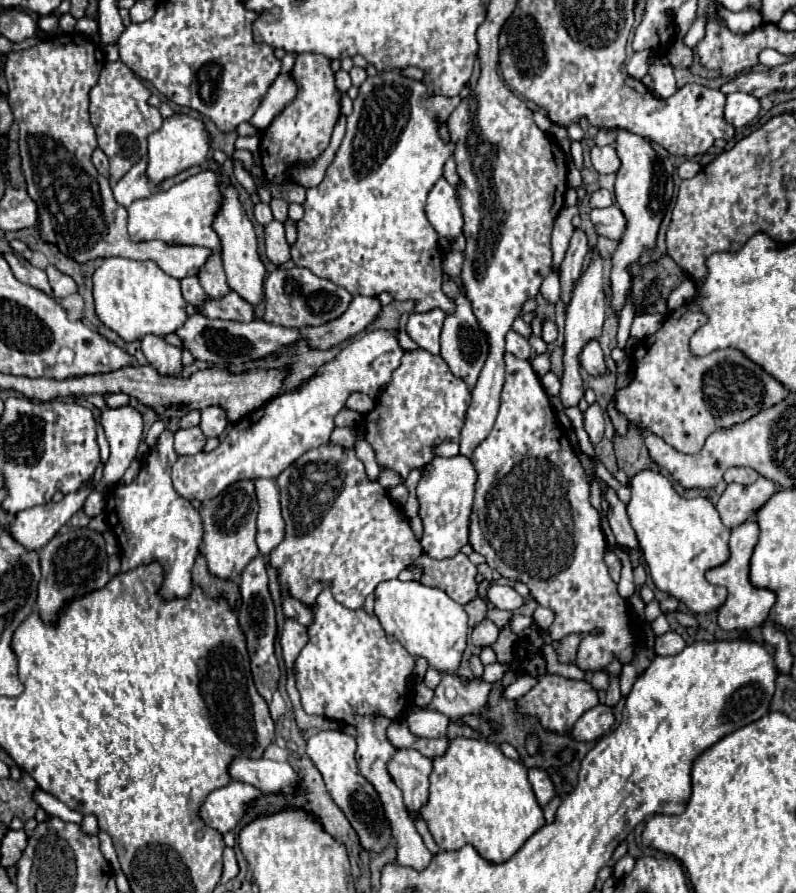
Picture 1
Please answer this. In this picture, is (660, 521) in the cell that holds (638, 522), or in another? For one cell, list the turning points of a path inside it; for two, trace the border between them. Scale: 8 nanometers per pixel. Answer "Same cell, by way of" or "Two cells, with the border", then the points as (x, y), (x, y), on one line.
Same cell, by way of (648, 515)

